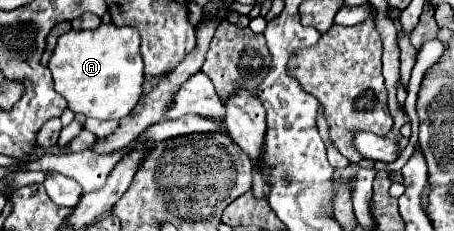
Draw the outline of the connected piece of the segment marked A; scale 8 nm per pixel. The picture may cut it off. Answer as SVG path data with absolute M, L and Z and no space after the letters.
M102 24L96 30L70 30L68 34L62 34L58 38L48 68L54 76L54 88L62 92L68 102L68 108L74 114L84 114L86 118L98 120L122 120L132 112L142 94L144 62L140 56L140 34L136 28L118 28L114 24Z

